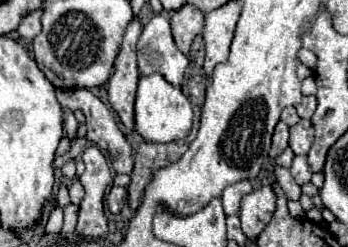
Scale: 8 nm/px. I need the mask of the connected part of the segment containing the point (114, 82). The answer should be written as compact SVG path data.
M133 17L133 21L127 25L121 49L115 59L113 75L109 79L109 103L119 115L121 123L129 127L131 131L135 129L135 91L137 91L137 81L139 81L139 71L137 71L137 59L135 59L135 43L143 31L143 25L139 17Z

